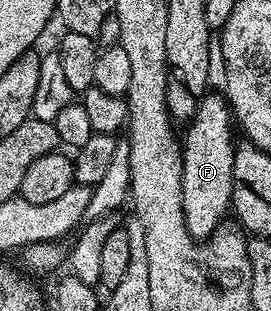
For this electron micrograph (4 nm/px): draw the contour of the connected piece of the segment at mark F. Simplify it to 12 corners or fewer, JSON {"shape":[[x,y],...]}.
{"shape":[[206,92],[181,145],[181,206],[208,239],[233,199],[235,121]]}

